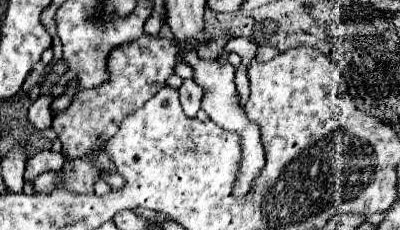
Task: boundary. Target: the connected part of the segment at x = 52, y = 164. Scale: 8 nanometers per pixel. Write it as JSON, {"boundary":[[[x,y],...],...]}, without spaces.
{"boundary":[[[39,151],[35,157],[31,157],[25,165],[25,181],[33,183],[37,175],[45,173],[45,171],[61,171],[65,163],[65,157],[61,153],[53,153],[53,151]]]}

